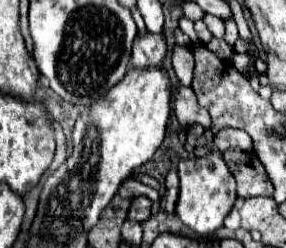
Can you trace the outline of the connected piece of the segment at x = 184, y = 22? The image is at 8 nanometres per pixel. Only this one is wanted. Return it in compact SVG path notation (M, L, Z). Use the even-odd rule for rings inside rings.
M181 16L178 20L178 28L181 29L186 35L188 35L192 43L202 45L202 43L196 35L194 29L194 22L192 22L184 16Z

